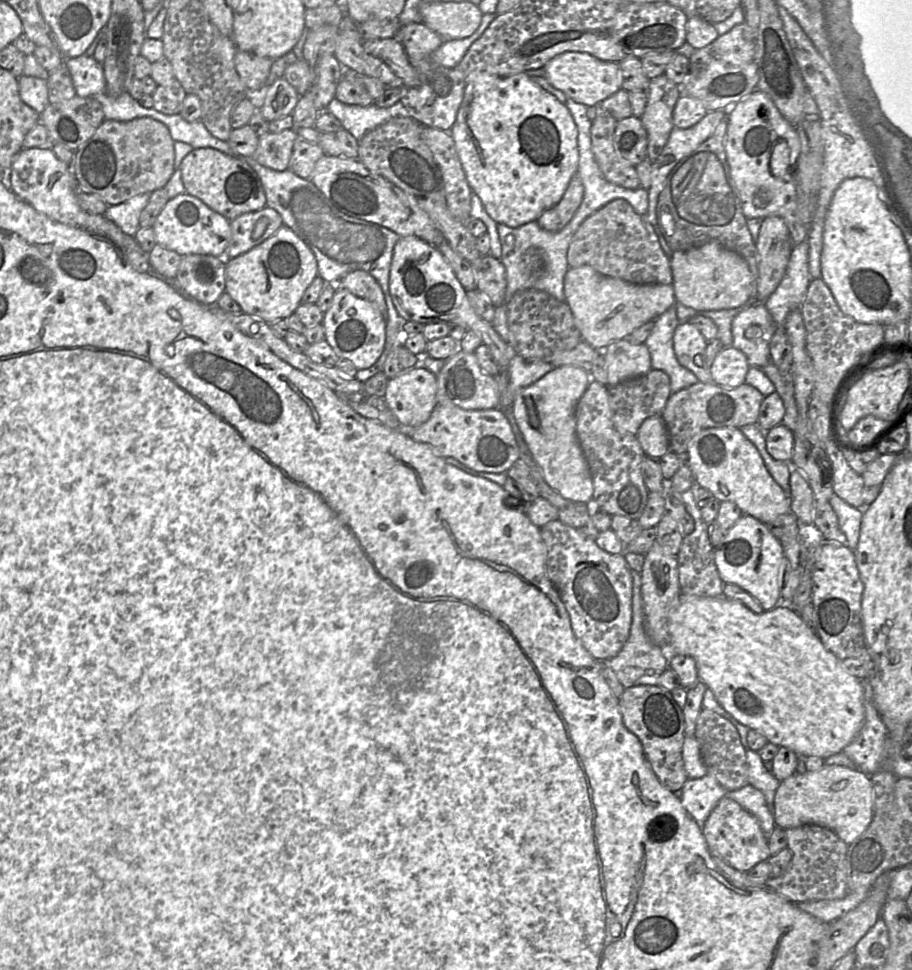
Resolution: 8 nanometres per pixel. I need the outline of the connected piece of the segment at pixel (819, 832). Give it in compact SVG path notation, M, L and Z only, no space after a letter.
M815 824L784 830L787 836L787 847L793 854L790 866L783 875L770 877L764 883L754 881L747 872L733 868L717 855L712 857L724 875L738 888L767 889L793 903L844 898L848 893L846 854L849 845L831 829Z

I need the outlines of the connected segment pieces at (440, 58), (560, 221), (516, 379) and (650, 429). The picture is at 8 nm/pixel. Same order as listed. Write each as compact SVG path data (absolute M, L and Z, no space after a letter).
M496 12L483 14L480 26L471 36L459 40L444 41L439 48L431 53L429 60L446 68L456 67L470 46L482 36L496 17Z
M576 173L560 201L545 210L536 220L538 226L546 231L557 232L561 230L573 217L583 197L583 185Z
M515 355L508 365L508 390L510 394L516 396L516 394L524 387L527 387L548 372L550 372L554 366L551 363L542 360L527 360L520 355Z
M661 416L647 418L638 430L637 438L644 453L653 459L670 451L669 433Z

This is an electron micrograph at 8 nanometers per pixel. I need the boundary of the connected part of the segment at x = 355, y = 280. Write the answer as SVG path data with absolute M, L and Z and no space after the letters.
M352 271L346 274L338 284L340 289L347 289L354 295L368 300L386 317L386 302L382 288L368 272Z

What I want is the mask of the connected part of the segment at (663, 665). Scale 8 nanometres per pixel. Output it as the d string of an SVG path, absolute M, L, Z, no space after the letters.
M641 573L632 574L632 624L630 634L621 651L612 659L598 660L607 664L616 674L625 689L636 685L658 685L660 675L668 668L669 660L661 648L654 645L644 631L644 611L641 595Z

